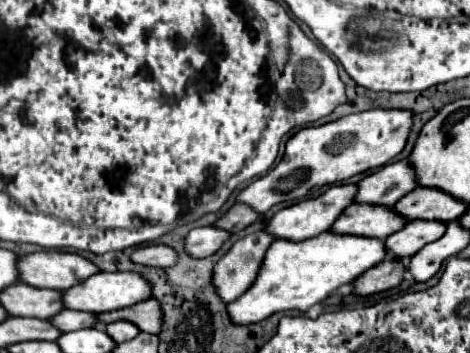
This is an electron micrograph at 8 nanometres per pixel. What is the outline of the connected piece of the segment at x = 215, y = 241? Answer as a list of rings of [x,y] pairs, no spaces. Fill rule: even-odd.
[[[199,227],[191,229],[183,239],[183,249],[193,259],[203,259],[213,255],[231,235],[217,227]]]

